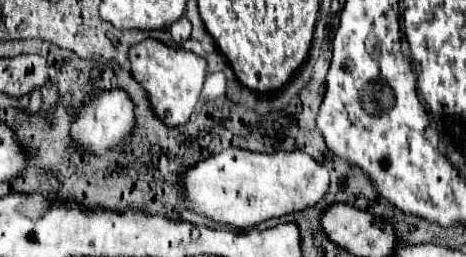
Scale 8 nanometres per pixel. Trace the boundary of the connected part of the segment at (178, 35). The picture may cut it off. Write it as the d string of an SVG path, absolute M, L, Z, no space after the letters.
M181 16L175 24L171 24L171 38L177 42L177 44L183 44L185 40L189 40L191 36L191 22L187 20L187 16Z

